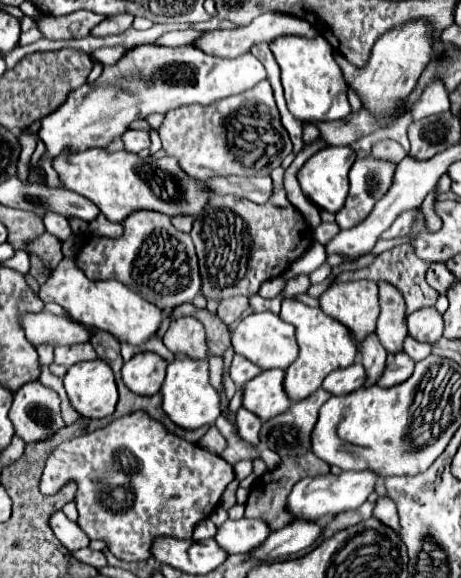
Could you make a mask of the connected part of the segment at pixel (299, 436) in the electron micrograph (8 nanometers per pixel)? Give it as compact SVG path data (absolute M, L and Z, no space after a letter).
M317 389L307 399L293 403L287 413L263 423L261 445L285 455L305 455L311 451L311 431L315 429L321 405L331 397L325 389Z

